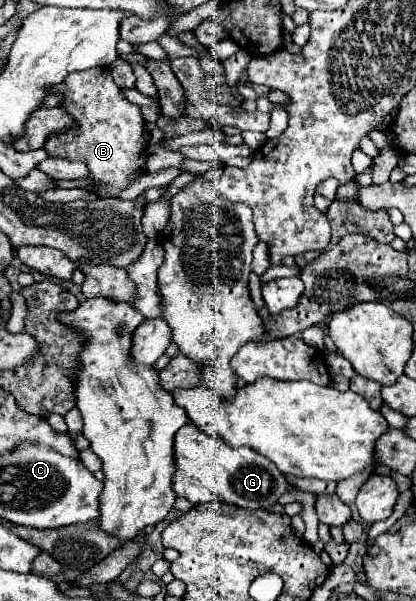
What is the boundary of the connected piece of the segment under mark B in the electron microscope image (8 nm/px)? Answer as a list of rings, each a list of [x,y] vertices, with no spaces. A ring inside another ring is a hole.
[[[108,68],[72,72],[62,84],[52,88],[52,92],[66,94],[62,106],[78,122],[78,132],[58,134],[44,144],[52,156],[84,162],[92,172],[92,180],[106,184],[104,188],[96,188],[96,192],[104,196],[118,194],[130,184],[128,178],[136,170],[146,170],[146,146],[142,144],[144,118],[140,106],[134,106],[120,96],[120,90],[114,84]]]

